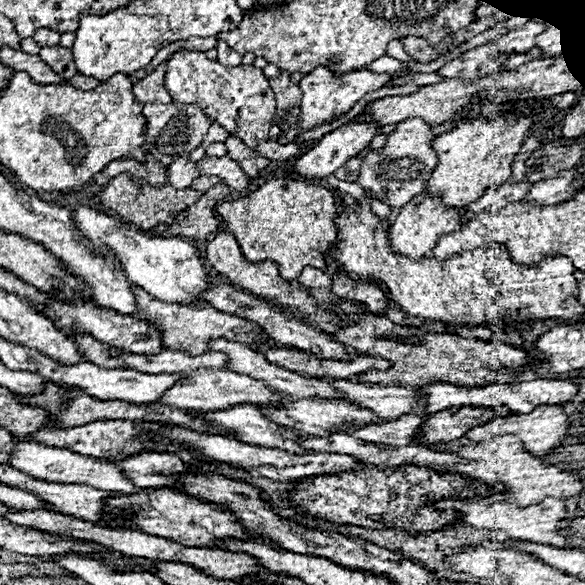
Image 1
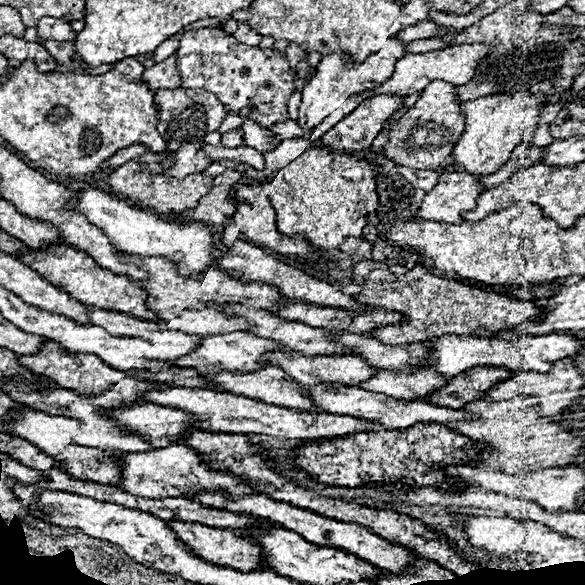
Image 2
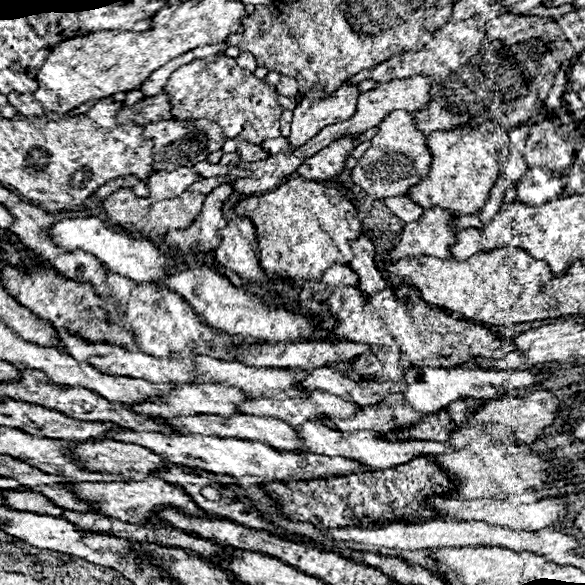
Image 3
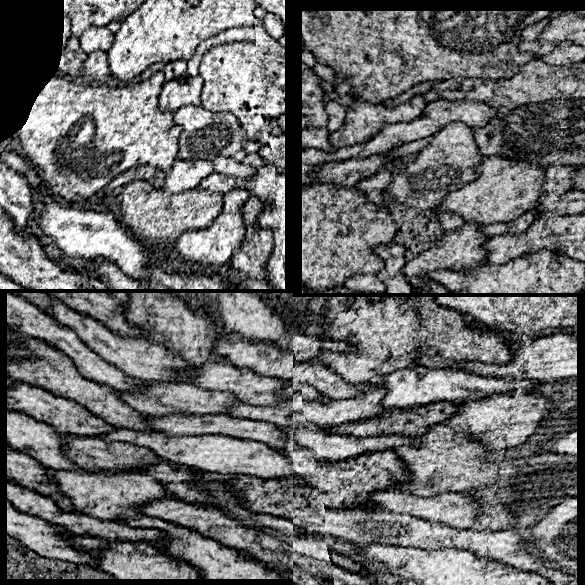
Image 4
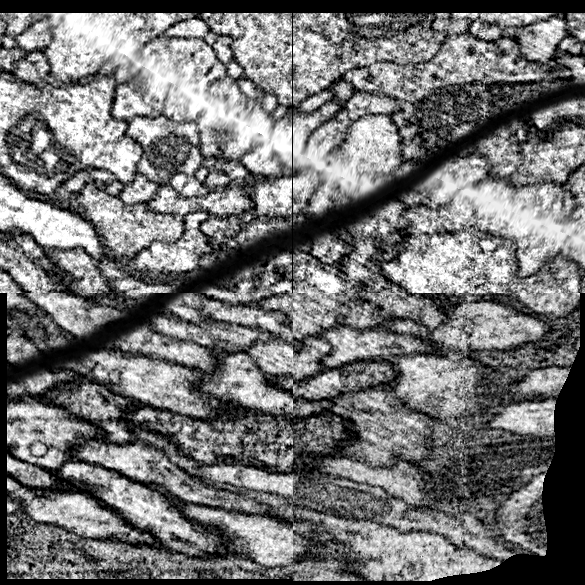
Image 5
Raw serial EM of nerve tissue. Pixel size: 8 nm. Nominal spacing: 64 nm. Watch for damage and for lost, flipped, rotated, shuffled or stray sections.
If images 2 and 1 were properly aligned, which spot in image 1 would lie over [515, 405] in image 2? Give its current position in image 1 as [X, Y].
[487, 443]

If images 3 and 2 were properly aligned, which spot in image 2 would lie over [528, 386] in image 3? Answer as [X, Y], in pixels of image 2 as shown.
[545, 356]

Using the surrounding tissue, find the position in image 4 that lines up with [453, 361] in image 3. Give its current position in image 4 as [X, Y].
[461, 365]

